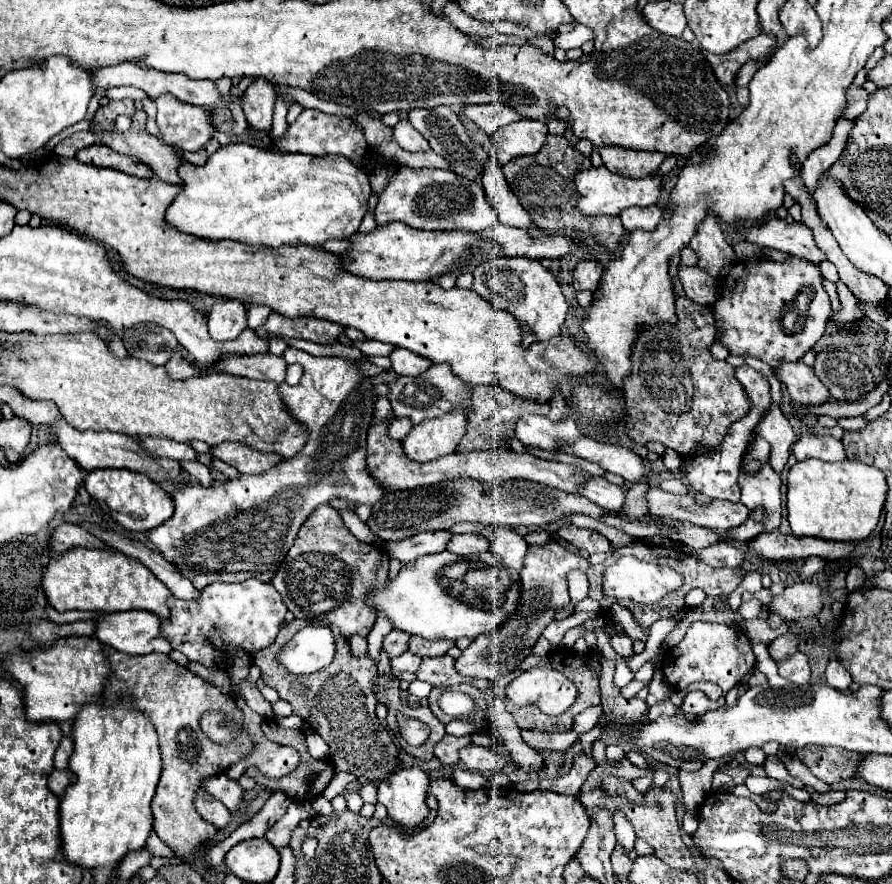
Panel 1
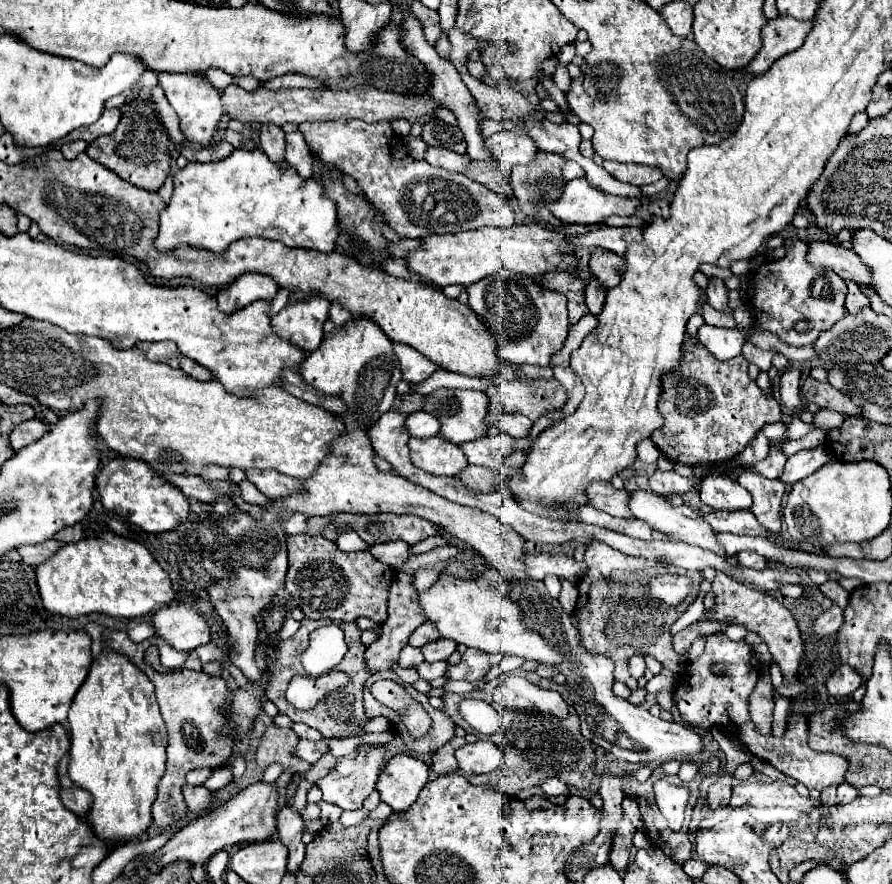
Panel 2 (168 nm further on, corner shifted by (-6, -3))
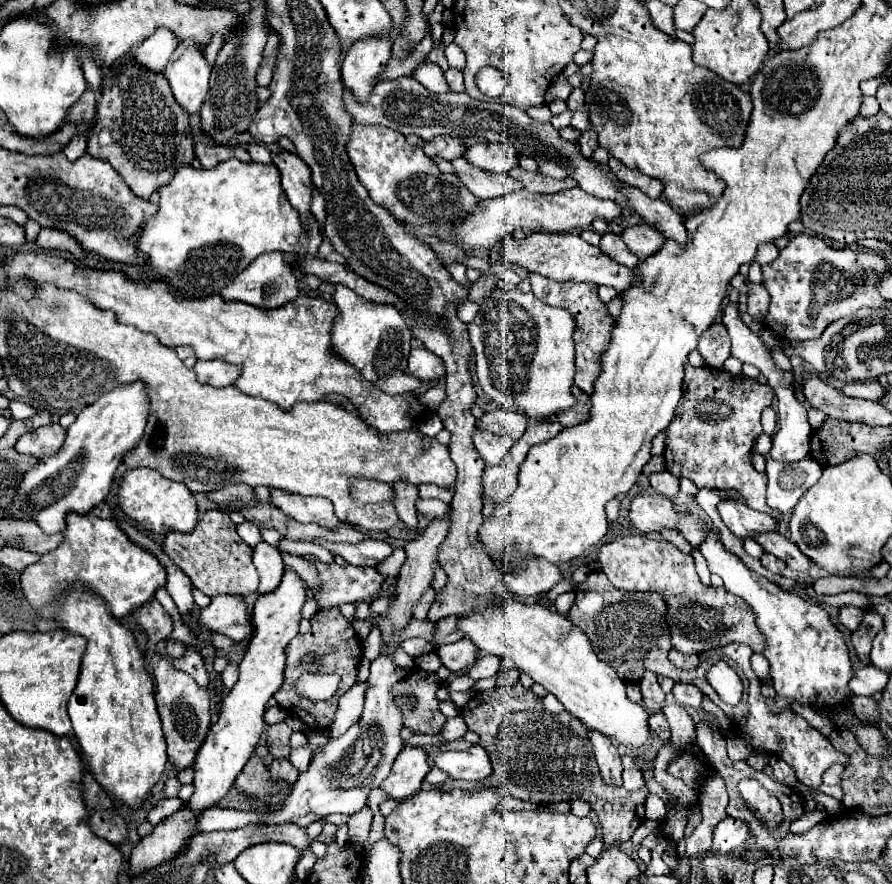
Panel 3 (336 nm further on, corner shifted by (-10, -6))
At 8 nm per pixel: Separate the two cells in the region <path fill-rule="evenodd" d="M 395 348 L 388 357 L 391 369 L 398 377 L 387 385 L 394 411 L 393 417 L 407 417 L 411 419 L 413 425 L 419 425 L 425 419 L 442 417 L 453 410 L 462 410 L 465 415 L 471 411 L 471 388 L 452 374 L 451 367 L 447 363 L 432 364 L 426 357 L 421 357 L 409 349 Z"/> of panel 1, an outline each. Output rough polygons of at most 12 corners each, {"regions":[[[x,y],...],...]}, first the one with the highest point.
{"regions":[[[395,348],[388,357],[398,376],[417,377],[432,361],[409,349]],[[447,363],[387,387],[393,417],[413,425],[471,411],[471,388]]]}

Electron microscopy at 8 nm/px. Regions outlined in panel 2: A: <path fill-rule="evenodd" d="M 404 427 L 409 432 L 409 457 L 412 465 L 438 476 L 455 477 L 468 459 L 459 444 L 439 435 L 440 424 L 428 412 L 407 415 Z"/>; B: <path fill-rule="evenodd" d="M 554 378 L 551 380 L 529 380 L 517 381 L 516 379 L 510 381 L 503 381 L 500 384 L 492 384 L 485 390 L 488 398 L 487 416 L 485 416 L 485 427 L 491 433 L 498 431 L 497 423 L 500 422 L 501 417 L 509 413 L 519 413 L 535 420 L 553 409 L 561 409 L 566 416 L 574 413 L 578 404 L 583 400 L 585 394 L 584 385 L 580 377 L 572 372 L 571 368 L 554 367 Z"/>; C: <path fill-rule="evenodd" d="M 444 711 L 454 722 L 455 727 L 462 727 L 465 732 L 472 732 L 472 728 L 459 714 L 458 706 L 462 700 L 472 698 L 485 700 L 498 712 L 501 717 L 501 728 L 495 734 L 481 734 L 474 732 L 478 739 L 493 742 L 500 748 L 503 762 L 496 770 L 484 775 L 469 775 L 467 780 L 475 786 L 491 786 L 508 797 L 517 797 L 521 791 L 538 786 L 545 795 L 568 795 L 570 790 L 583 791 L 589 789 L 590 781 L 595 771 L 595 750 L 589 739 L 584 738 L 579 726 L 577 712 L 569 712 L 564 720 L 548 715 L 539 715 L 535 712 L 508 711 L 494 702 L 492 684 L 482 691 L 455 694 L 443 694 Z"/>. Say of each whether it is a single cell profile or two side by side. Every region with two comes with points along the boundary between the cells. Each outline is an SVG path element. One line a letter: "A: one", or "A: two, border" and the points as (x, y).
A: two, border (438, 435), (435, 434), (423, 438), (411, 437)
B: two, border (553, 379), (562, 386), (566, 394), (565, 401), (560, 407)
C: two, border (540, 787), (540, 784), (549, 775), (557, 775), (570, 789)

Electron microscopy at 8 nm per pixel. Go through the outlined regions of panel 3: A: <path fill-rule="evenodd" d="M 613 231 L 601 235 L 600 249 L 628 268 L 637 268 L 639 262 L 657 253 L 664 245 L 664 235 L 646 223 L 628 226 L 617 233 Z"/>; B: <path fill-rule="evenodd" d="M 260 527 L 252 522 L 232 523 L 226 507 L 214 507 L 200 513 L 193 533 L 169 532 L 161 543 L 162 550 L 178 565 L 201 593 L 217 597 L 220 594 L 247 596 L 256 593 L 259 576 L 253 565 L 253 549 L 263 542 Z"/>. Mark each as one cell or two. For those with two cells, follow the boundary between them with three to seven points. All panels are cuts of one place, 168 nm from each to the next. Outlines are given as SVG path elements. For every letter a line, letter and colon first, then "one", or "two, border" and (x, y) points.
A: two, border (620, 232), (624, 244), (639, 261)
B: two, border (237, 525), (237, 534), (252, 550)

